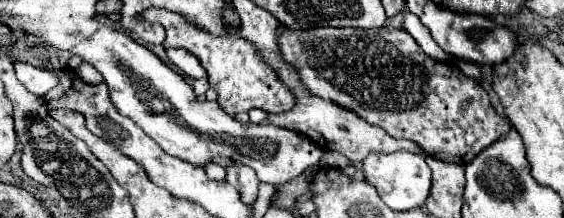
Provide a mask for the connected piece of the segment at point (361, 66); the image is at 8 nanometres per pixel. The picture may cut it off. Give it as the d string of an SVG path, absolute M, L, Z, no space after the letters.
M278 27L278 49L282 61L292 65L302 85L312 91L312 95L328 99L348 111L354 111L372 125L382 127L396 139L410 139L418 143L428 155L456 163L468 165L482 149L496 143L502 135L510 131L506 119L494 109L486 89L472 77L466 77L454 63L442 63L428 57L420 45L404 29L382 27L382 29L288 29Z

